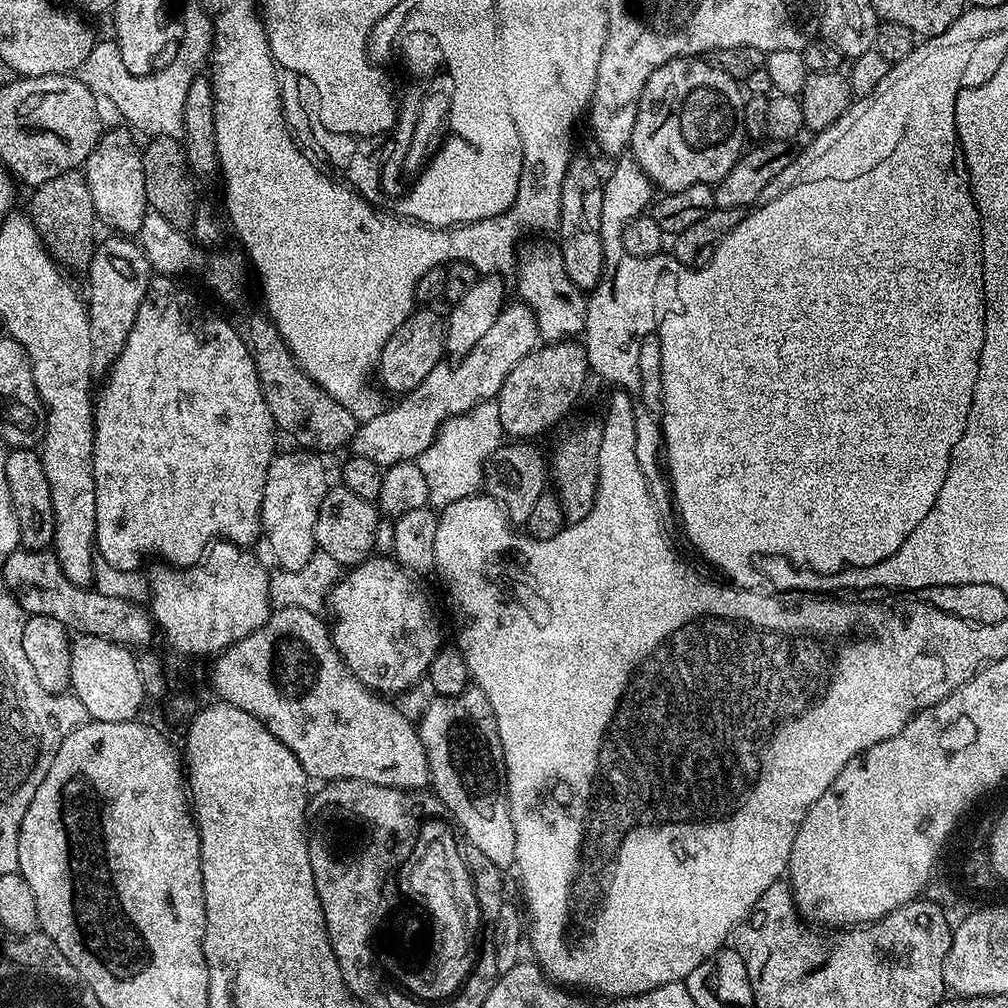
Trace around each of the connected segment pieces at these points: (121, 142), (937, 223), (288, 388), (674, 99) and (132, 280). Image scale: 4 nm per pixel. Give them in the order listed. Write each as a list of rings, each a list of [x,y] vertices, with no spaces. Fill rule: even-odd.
[[[124,126],[119,127],[120,128],[112,128],[109,130],[109,132],[107,129],[107,131],[105,131],[103,135],[101,135],[100,140],[94,146],[94,150],[88,156],[88,161],[85,162],[85,164],[82,166],[82,171],[84,173],[84,177],[86,178],[86,182],[90,186],[90,198],[94,198],[94,210],[96,211],[97,221],[99,221],[99,223],[103,225],[103,227],[105,224],[106,227],[113,228],[113,230],[111,230],[113,233],[136,234],[139,233],[140,227],[142,226],[142,222],[145,220],[145,218],[149,215],[150,212],[148,206],[148,199],[146,198],[146,178],[144,177],[144,171],[142,170],[142,148],[139,143],[136,145],[135,138],[137,139],[137,137],[133,135],[133,133],[129,131],[127,127]]]
[[[956,44],[956,48],[948,48],[948,52],[928,56],[928,64],[932,64],[932,68],[924,68],[924,72],[920,72],[920,76],[912,76],[912,80],[908,80],[908,76],[900,76],[900,80],[882,78],[882,82],[878,82],[876,88],[884,88],[884,84],[900,84],[900,96],[892,100],[892,108],[880,108],[880,112],[900,112],[900,116],[896,116],[896,120],[900,120],[900,132],[890,136],[890,142],[888,136],[884,138],[884,132],[880,132],[880,126],[870,124],[864,128],[864,132],[852,130],[842,138],[840,126],[848,126],[846,120],[852,120],[852,111],[847,109],[846,114],[838,118],[838,134],[834,134],[834,140],[830,142],[832,146],[828,150],[814,152],[801,147],[798,154],[793,155],[790,166],[778,174],[776,184],[766,186],[763,203],[753,207],[738,222],[738,226],[734,226],[711,249],[708,264],[689,266],[676,263],[676,270],[682,272],[684,280],[684,318],[678,321],[674,316],[666,320],[663,328],[664,354],[658,358],[660,400],[664,403],[662,429],[666,476],[670,481],[675,511],[684,523],[685,534],[717,569],[734,566],[732,558],[736,552],[746,558],[783,556],[807,571],[821,574],[842,572],[849,568],[869,568],[890,558],[898,546],[910,538],[910,530],[914,530],[914,526],[918,526],[918,522],[930,514],[938,498],[938,490],[942,490],[942,482],[946,482],[950,454],[954,446],[958,446],[962,430],[966,430],[966,418],[970,414],[974,386],[978,382],[978,366],[984,345],[984,267],[980,215],[972,197],[972,186],[968,182],[964,151],[956,137],[956,115],[950,112],[950,106],[956,105],[961,90],[960,44]],[[942,104],[948,106],[948,140],[926,140],[930,136],[924,136],[924,132],[932,130],[916,130],[916,126],[928,128],[928,122],[932,126],[932,120],[942,120]],[[889,152],[897,152],[898,155],[896,158],[892,155],[887,163],[866,176],[868,180],[856,178],[857,173],[867,171],[888,156]],[[888,172],[892,178],[884,182]],[[728,500],[744,500],[744,504],[732,504],[728,512],[724,512]],[[750,536],[756,538],[754,546],[746,542]]]
[[[267,315],[252,316],[245,322],[244,328],[239,329],[244,345],[256,363],[260,385],[264,391],[264,401],[272,415],[272,421],[277,429],[297,440],[299,447],[304,450],[315,450],[325,454],[331,448],[347,449],[356,436],[358,422],[346,406],[342,406],[322,386],[318,386],[300,369],[299,362],[292,356],[288,344],[275,324]]]
[[[679,56],[654,70],[636,107],[630,155],[664,192],[695,184],[715,185],[745,151],[742,112],[746,101],[741,85],[704,58]]]
[[[124,236],[109,237],[93,249],[91,262],[86,269],[90,362],[92,375],[96,378],[107,374],[112,368],[112,363],[118,358],[118,354],[122,354],[122,346],[126,346],[126,338],[130,338],[130,330],[134,330],[134,318],[138,318],[138,310],[146,298],[152,281],[149,260],[139,243]]]

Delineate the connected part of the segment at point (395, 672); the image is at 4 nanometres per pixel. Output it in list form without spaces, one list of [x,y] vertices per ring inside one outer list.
[[[373,554],[351,570],[345,571],[333,586],[330,595],[330,608],[332,606],[332,620],[330,619],[330,631],[332,634],[332,645],[338,650],[338,654],[344,660],[344,664],[351,672],[360,679],[368,689],[377,694],[388,694],[386,692],[404,692],[415,680],[422,680],[428,668],[432,665],[432,659],[440,653],[442,641],[440,641],[440,620],[436,617],[436,608],[428,597],[428,592],[419,584],[417,577],[406,568],[401,568],[395,559],[384,554]]]

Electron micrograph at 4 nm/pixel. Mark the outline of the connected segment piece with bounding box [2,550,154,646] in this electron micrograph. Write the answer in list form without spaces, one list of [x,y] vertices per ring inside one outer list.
[[[17,550],[6,558],[2,566],[4,572],[3,587],[7,588],[16,601],[24,607],[28,616],[49,616],[58,618],[73,633],[83,634],[85,636],[97,636],[112,640],[115,644],[125,646],[148,646],[152,643],[152,632],[154,636],[154,621],[150,615],[149,609],[143,603],[132,603],[126,598],[107,597],[95,590],[89,590],[87,587],[72,584],[66,574],[62,574],[62,568],[58,562],[55,551],[52,550]]]

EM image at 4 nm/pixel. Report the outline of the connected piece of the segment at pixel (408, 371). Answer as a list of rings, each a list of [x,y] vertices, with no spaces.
[[[428,306],[417,307],[411,316],[404,319],[402,326],[398,326],[398,330],[394,330],[392,337],[386,342],[378,365],[378,380],[380,376],[381,382],[384,383],[383,391],[385,393],[387,393],[386,391],[396,392],[395,394],[412,392],[437,371],[437,369],[435,370],[436,363],[442,358],[445,359],[446,320],[443,315],[439,316],[438,313],[432,311],[436,310]]]

